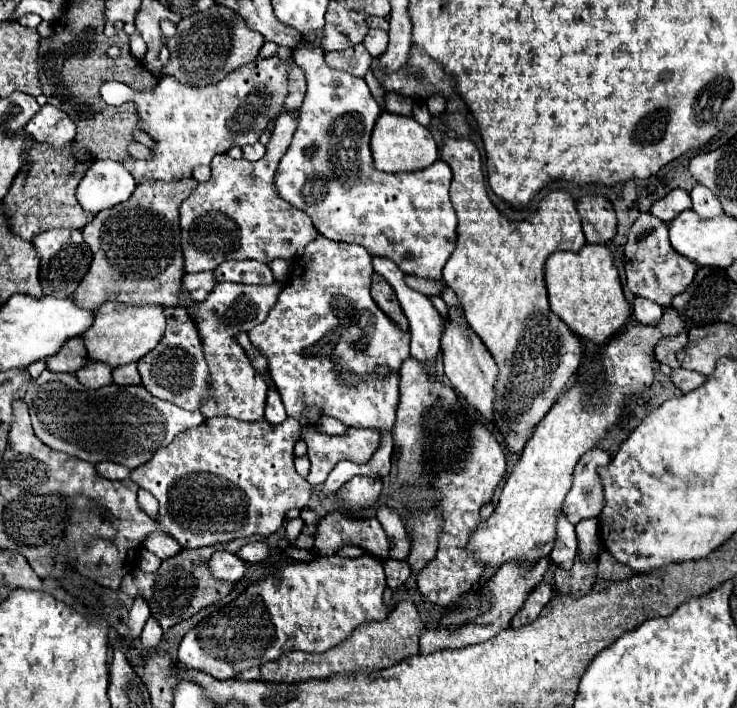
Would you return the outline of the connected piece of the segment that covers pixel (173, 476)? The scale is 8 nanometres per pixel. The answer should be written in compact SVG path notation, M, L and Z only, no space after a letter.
M212 417L202 425L180 433L168 449L160 449L154 457L134 469L130 479L150 491L160 501L158 525L172 535L184 549L228 543L240 537L276 533L290 509L304 509L312 495L312 485L294 471L294 443L302 433L298 419L288 417L282 425L268 425L266 419L246 423L232 417Z

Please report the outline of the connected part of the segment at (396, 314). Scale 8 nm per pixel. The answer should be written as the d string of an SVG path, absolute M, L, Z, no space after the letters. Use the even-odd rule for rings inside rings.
M372 275L372 299L376 301L376 305L384 311L384 315L394 321L402 331L408 331L408 321L400 309L400 303L396 301L396 295L392 291L392 287L380 277L380 275Z

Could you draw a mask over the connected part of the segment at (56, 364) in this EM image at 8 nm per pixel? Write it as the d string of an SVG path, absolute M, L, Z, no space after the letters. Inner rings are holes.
M76 337L72 341L68 341L68 345L64 345L64 349L60 349L60 353L56 353L56 357L46 359L48 369L54 373L76 373L78 369L82 369L88 361L86 349L84 349L84 339Z

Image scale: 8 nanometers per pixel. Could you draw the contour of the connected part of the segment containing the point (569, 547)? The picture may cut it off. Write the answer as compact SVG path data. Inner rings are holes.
M560 513L558 521L556 521L556 543L554 543L550 557L556 565L568 567L568 565L572 565L576 551L578 551L578 539L574 525L568 521L568 517L564 513Z

